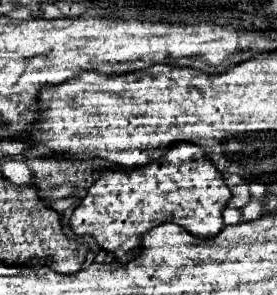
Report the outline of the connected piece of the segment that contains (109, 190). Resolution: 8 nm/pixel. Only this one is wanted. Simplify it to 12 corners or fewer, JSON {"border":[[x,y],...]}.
{"border":[[201,146],[101,170],[69,224],[121,264],[173,222],[213,238],[231,200]]}

